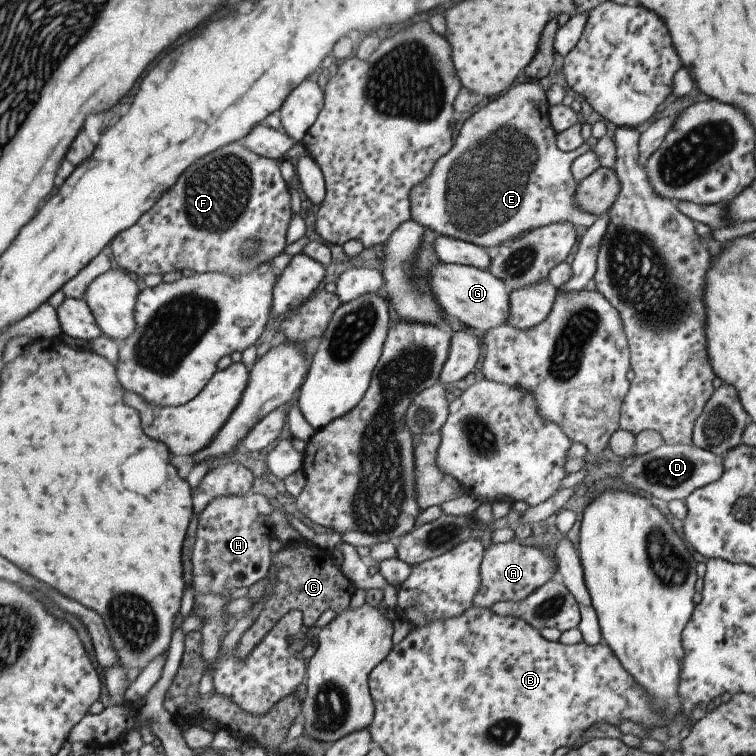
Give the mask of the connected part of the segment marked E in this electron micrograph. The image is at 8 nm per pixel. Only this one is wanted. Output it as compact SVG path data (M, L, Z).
M524 80L515 84L513 88L509 88L505 94L501 94L498 98L487 102L485 106L481 106L479 110L474 110L470 117L461 125L460 132L457 132L457 136L453 140L452 147L433 163L430 173L410 190L408 201L410 202L411 219L424 226L424 228L429 228L429 230L436 232L437 235L447 235L451 238L476 244L481 248L506 244L508 241L514 239L515 236L523 234L525 230L536 229L537 227L551 223L581 224L581 226L588 227L597 217L589 215L583 210L580 211L574 205L572 196L578 182L571 176L570 166L574 157L586 153L591 148L588 144L583 143L575 150L569 152L559 150L556 145L553 127L548 120L548 108L549 104L546 99L546 92L543 91L539 82L537 80Z

